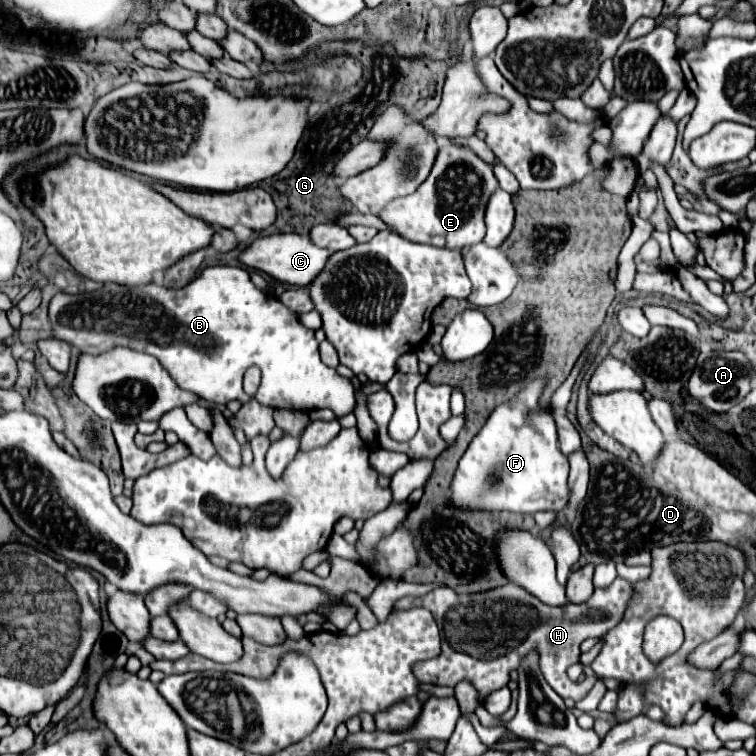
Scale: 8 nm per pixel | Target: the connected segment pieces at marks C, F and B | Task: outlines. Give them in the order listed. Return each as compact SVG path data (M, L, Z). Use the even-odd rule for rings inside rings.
M276 233L270 237L262 237L256 239L242 255L240 261L248 267L266 271L268 275L272 275L276 281L280 283L288 283L288 285L298 285L298 287L306 287L310 285L326 267L328 257L332 253L314 245L312 239L308 235L298 235L298 233Z
M534 377L510 401L498 405L458 461L444 503L462 511L562 511L568 501L568 459L558 447L554 413L540 397L548 377Z
M206 267L184 291L166 291L166 287L154 283L150 283L148 287L120 287L116 283L106 283L102 289L92 293L60 293L54 295L54 299L50 301L50 323L56 339L68 341L82 353L100 355L114 347L130 347L134 351L154 355L164 365L164 369L172 373L172 379L176 379L180 387L196 391L196 395L204 397L206 401L250 401L250 395L246 395L242 389L242 377L250 365L256 365L262 371L262 383L252 399L264 405L294 411L312 411L328 407L336 413L338 419L350 413L356 405L352 383L320 361L314 331L302 325L300 313L288 309L280 299L276 299L268 291L258 289L252 283L248 271L242 267Z

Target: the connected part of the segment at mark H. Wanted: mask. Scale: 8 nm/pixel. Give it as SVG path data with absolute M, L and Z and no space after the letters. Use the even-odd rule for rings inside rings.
M616 577L612 585L594 591L594 595L580 605L568 603L564 607L548 607L526 589L508 583L498 589L480 593L480 595L458 595L450 587L436 587L422 597L402 597L394 609L412 609L412 607L426 607L432 611L440 633L442 633L442 653L424 663L416 663L414 671L422 683L432 685L448 685L454 687L460 679L470 679L476 689L486 697L490 691L508 685L510 671L518 667L522 655L526 655L524 643L530 639L528 647L540 651L540 663L548 685L562 697L572 697L580 701L592 689L597 681L595 677L587 677L583 681L570 681L566 675L568 667L580 661L580 643L590 637L602 637L612 627L616 627L628 603L634 595L634 585L622 577ZM484 617L490 621L484 625ZM516 629L516 631L504 631ZM474 655L474 659L468 659Z

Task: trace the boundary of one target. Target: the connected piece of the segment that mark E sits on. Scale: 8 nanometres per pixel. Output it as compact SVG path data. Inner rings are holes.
M442 143L428 179L412 193L388 203L380 219L394 227L398 235L414 243L460 249L484 239L484 211L490 195L498 189L492 165L482 161L470 147Z

